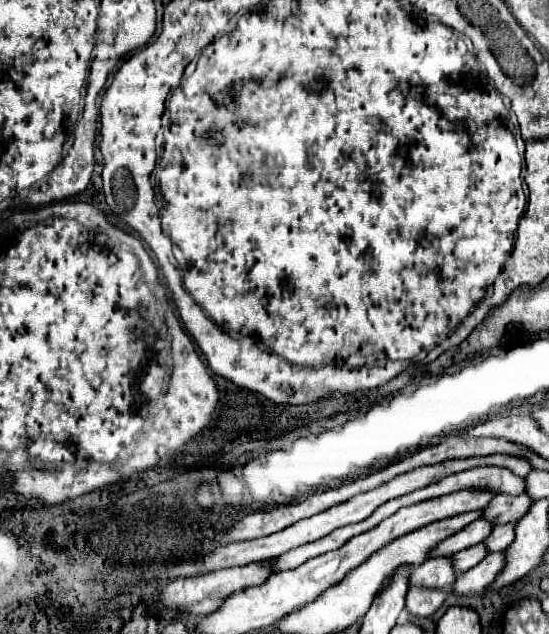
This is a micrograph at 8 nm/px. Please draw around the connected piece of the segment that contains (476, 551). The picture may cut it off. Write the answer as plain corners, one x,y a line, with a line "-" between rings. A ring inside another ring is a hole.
481,542
481,544
475,544
471,548
465,548
465,550
457,552
457,554
453,554
451,558
453,558
455,570
457,572
465,572
465,570
473,568
477,562
481,562
481,558
485,558
485,556
487,556
487,548

